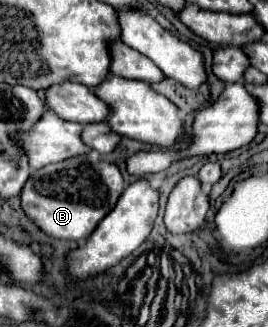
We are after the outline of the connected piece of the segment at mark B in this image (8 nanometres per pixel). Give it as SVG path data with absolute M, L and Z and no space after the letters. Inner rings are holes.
M91 153L35 171L23 187L21 207L47 235L79 241L87 239L99 221L113 211L123 189L125 185L119 167L99 159L97 153Z

